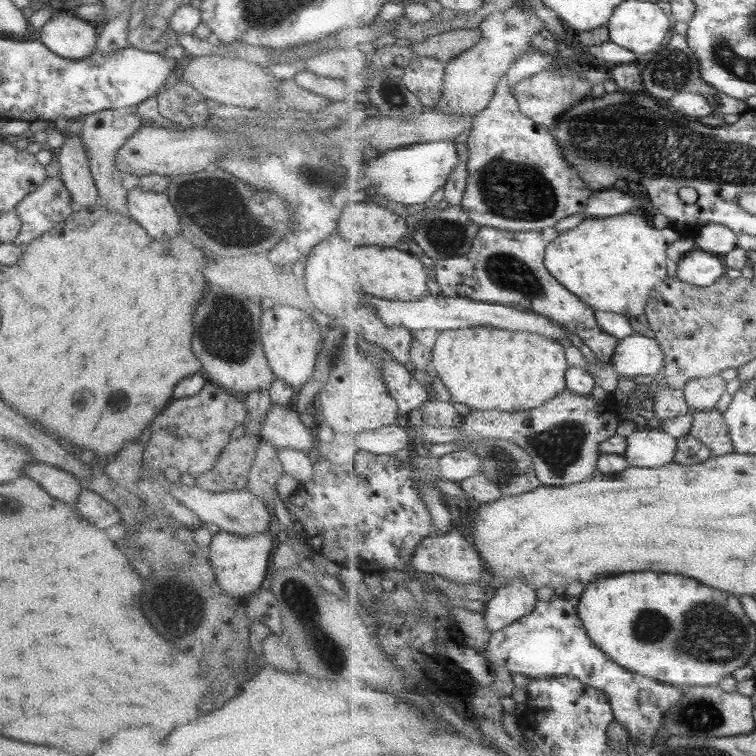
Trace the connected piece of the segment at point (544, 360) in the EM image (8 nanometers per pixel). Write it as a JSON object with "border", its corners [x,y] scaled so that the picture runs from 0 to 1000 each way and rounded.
{"border":[[[644,431],[593,435],[581,439],[571,460],[573,495],[589,507],[599,532],[616,534],[624,542],[661,541],[681,546],[714,540],[753,515],[750,493],[755,487],[750,462],[743,452],[705,439],[673,438]]]}

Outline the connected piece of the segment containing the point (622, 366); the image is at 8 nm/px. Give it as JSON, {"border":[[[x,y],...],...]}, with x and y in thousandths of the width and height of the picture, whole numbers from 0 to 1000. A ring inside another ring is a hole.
{"border":[[[841,440],[820,450],[812,471],[810,484],[813,484],[820,499],[865,500],[881,488],[882,468],[865,443]]]}

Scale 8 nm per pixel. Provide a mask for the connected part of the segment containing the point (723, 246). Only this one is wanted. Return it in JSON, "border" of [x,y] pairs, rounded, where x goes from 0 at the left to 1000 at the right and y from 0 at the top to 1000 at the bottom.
{"border":[[[939,296],[925,307],[921,327],[959,340],[976,328],[976,310],[958,296]]]}

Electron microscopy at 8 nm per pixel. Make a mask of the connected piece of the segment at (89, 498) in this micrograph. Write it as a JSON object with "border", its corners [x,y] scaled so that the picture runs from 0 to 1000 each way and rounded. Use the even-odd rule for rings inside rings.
{"border":[[[110,646],[101,660],[101,672],[114,683],[122,685],[128,692],[159,693],[160,683],[153,669],[148,669],[132,653],[123,651],[116,646]]]}

